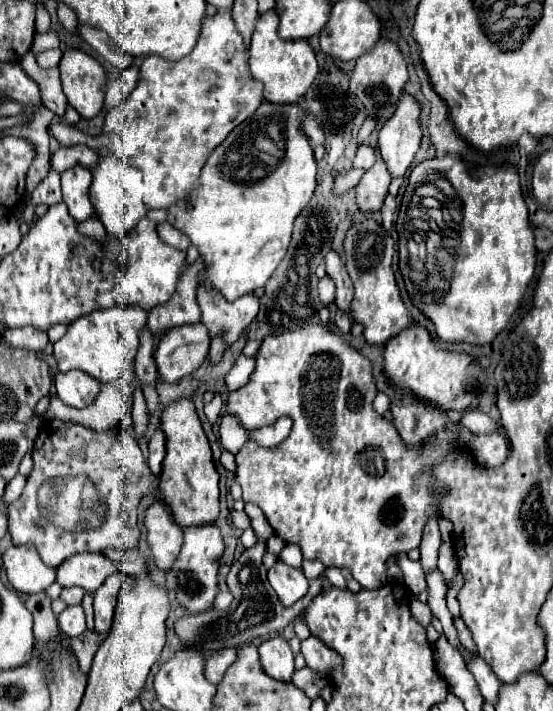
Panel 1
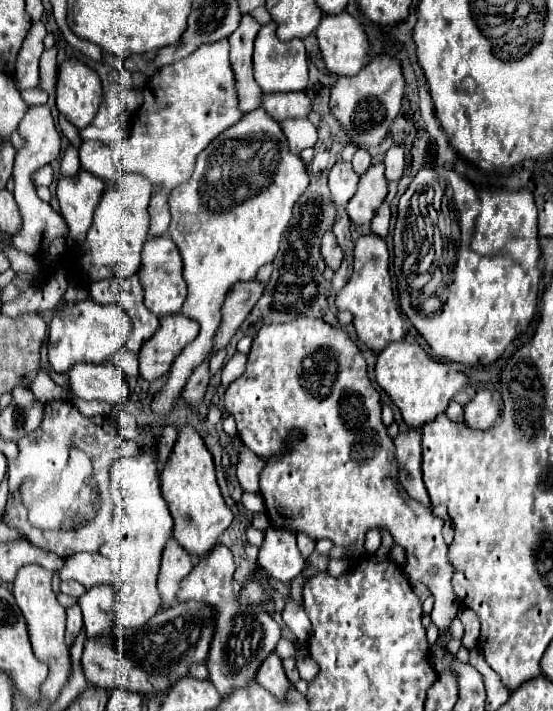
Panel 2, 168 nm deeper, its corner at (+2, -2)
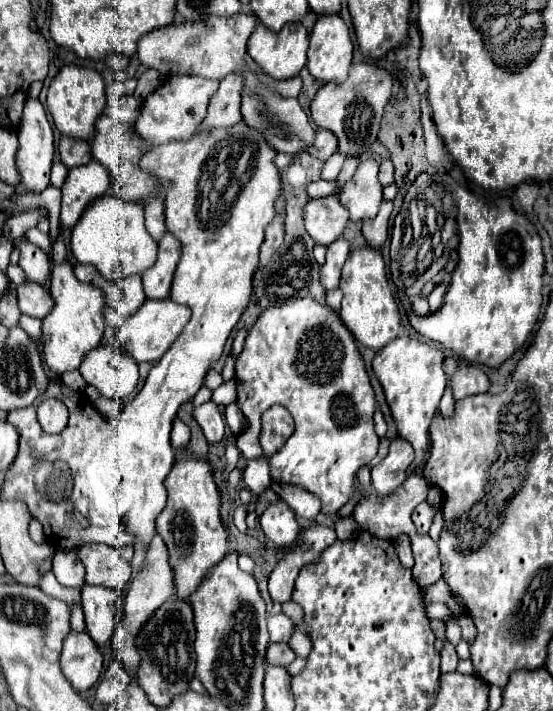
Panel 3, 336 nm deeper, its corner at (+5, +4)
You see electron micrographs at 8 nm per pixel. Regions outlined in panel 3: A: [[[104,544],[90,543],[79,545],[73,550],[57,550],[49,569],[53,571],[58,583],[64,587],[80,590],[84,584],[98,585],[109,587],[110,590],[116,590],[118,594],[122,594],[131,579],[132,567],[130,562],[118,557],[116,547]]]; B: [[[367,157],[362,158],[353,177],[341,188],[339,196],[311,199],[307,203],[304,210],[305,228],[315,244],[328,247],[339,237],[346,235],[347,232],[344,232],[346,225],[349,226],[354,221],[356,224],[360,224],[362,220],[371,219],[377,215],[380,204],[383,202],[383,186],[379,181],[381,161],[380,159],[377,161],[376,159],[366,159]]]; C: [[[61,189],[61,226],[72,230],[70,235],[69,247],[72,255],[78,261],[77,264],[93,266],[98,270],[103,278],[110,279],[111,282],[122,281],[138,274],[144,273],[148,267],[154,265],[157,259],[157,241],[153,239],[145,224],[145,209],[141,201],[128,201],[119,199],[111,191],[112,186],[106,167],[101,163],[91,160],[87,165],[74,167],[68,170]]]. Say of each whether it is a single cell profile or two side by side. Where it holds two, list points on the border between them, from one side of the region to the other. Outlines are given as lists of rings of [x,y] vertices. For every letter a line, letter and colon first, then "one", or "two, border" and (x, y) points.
A: two, border (73, 549), (83, 565), (86, 583)
B: two, border (339, 196), (339, 203), (346, 210), (350, 223)
C: two, border (110, 191), (95, 198), (81, 212), (72, 230)

